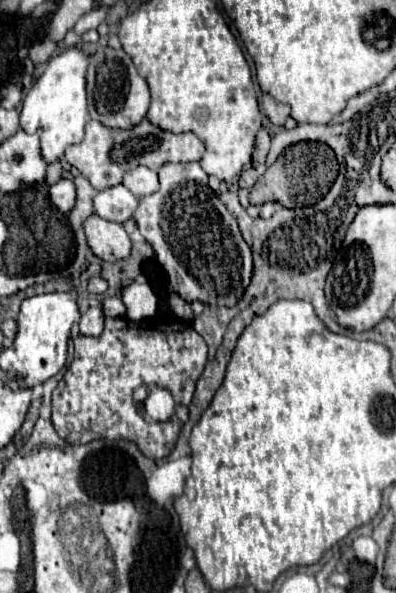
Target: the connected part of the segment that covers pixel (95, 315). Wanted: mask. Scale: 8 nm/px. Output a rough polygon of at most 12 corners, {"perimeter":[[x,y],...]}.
{"perimeter":[[90,307],[80,323],[80,335],[98,337],[104,329],[102,307]]}

